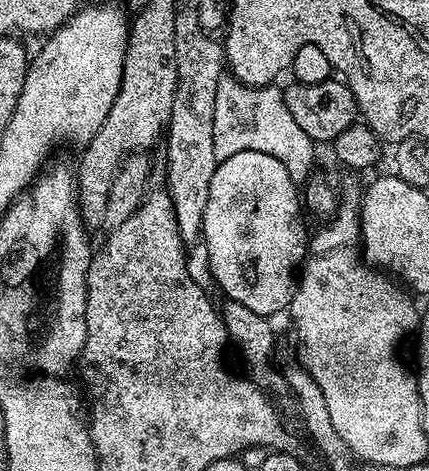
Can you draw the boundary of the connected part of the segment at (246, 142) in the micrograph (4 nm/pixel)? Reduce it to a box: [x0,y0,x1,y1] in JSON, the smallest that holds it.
[214,73,315,184]

